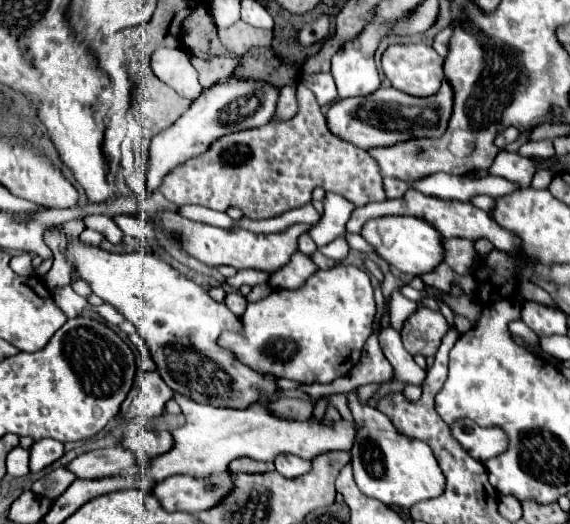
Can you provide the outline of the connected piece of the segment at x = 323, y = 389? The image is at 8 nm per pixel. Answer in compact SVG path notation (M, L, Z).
M379 330L367 340L367 344L363 348L361 362L349 372L349 376L337 378L331 384L301 384L297 388L301 392L305 392L307 396L311 396L313 400L319 400L321 396L327 396L327 394L339 394L339 392L347 394L347 392L355 390L363 384L369 384L369 382L377 382L377 384L391 382L393 368L379 348L377 334L379 334Z

